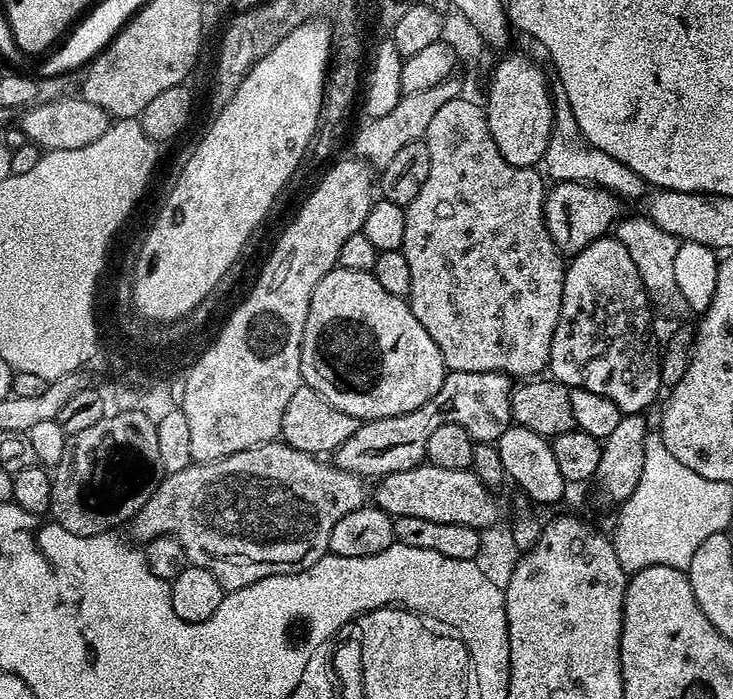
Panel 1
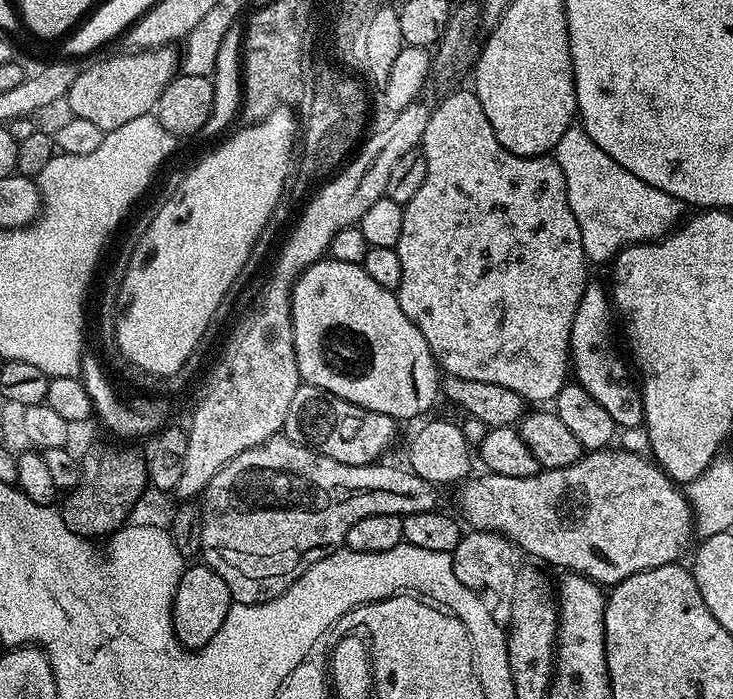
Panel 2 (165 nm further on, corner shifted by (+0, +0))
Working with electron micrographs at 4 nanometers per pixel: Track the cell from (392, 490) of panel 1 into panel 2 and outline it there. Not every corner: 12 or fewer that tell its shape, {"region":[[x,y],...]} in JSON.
{"region":[[620,446],[458,488],[469,529],[615,586],[677,563],[687,495]]}

